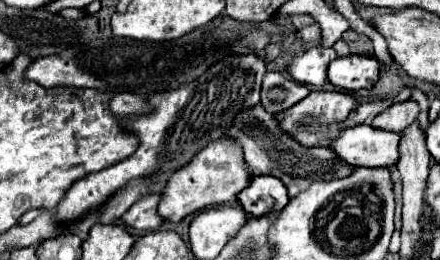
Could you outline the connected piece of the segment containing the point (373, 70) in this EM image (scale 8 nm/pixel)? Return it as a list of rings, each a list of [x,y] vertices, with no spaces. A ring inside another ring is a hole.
[[[357,54],[335,58],[327,68],[327,80],[343,90],[371,88],[379,80],[379,62],[371,56]]]

